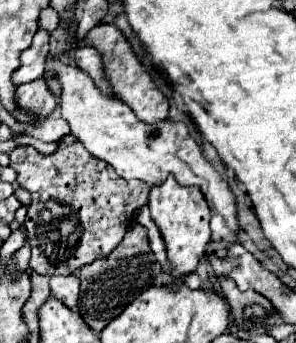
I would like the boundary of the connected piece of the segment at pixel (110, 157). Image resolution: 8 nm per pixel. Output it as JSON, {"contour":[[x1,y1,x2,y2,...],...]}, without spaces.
{"contour":[[49,57,49,61,61,85,61,117,69,123,71,135,79,139,93,157,113,165,123,179,141,179,149,185,159,185,171,173,181,185,197,185,211,209,213,239,237,241,239,223,235,215,235,197,215,167,205,161,201,147,189,135,185,123,165,119,147,125,139,121,121,99,97,91,95,81,83,69,77,69,77,65,65,65,59,57]]}

